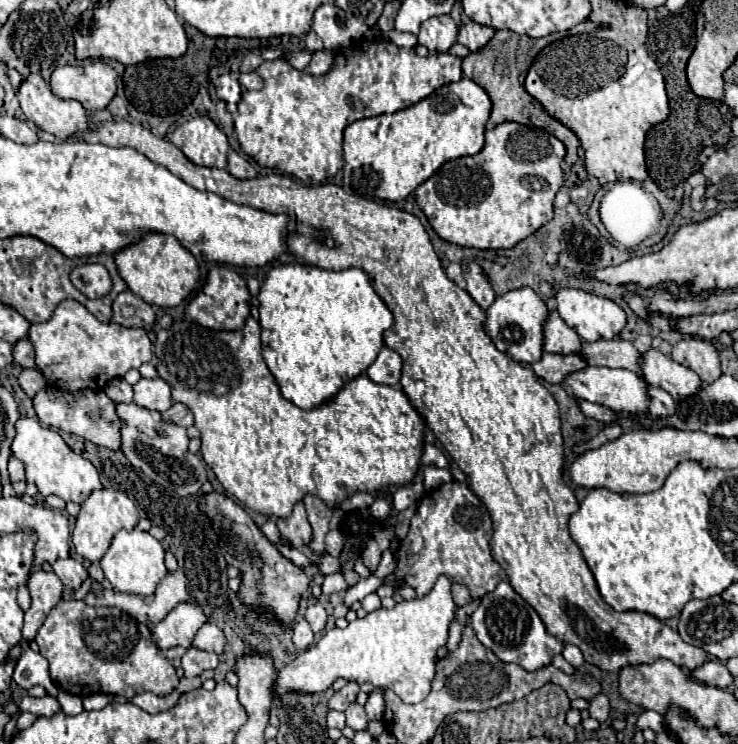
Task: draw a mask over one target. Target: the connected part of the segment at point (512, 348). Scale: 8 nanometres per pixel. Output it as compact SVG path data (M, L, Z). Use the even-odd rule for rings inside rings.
M530 288L510 290L494 300L494 304L486 310L486 332L490 334L494 346L508 354L512 360L520 364L534 364L544 354L544 322L548 318L548 308L540 300L540 296Z

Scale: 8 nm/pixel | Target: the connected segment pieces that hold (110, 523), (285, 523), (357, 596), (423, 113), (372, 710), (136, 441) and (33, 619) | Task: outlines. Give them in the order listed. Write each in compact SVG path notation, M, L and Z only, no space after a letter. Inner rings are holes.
M102 488L102 490L92 492L84 500L82 510L76 516L76 526L74 526L74 532L72 532L72 542L74 542L76 552L84 560L98 562L106 554L106 550L108 550L114 534L118 530L122 530L122 528L124 530L134 530L136 524L138 524L138 510L136 510L134 502L124 492Z
M298 502L294 506L294 512L292 512L290 518L278 520L278 528L280 528L282 536L292 542L294 548L308 546L310 540L312 540L312 526L310 526L310 522L306 518L306 510L304 510L302 502Z
M376 576L360 578L354 586L350 586L350 588L346 590L346 596L344 596L344 606L346 606L346 608L350 608L354 602L362 600L366 594L376 592L380 584L382 584L382 580L380 580L380 578L376 578Z
M470 78L444 84L418 104L394 114L362 118L344 130L344 190L354 196L400 202L444 162L478 154L492 102Z
M374 690L374 692L368 696L366 714L368 714L370 720L382 720L382 716L384 716L384 698L382 698L382 690Z
M116 402L116 416L124 422L120 428L120 450L134 468L142 470L158 486L174 490L178 496L190 496L200 492L202 484L206 482L206 464L202 462L202 458L188 450L190 438L186 434L186 428L166 422L160 412L146 410L134 402Z
M34 572L28 578L28 590L30 590L30 598L32 604L30 608L24 612L24 628L22 628L22 640L12 646L8 658L10 660L18 660L18 656L26 650L28 642L34 640L38 628L42 626L42 622L46 620L48 612L62 600L62 590L64 584L60 582L60 578L54 572Z

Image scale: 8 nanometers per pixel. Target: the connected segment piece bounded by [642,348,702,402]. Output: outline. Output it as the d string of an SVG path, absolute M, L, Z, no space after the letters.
M654 348L644 352L642 376L648 384L664 388L676 402L684 402L702 388L700 376L690 368L674 362L672 358L656 352Z

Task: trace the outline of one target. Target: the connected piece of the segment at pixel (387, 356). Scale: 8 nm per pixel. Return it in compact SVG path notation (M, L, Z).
M384 346L378 354L378 358L370 364L368 368L368 378L376 384L388 384L388 386L396 386L400 382L400 374L402 374L402 358L390 350L388 346Z

